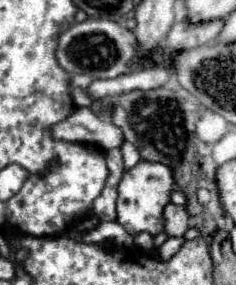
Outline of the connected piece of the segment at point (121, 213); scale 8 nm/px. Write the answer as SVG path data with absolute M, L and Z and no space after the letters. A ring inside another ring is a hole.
M141 161L133 169L125 171L119 187L119 199L117 199L117 223L125 227L129 235L137 235L147 231L149 235L157 235L163 231L163 207L169 203L169 195L173 191L173 177L171 169L161 163L149 163ZM161 225L161 229L159 229Z

